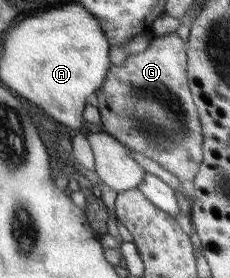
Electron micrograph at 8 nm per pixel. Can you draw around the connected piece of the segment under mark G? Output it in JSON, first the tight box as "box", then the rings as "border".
{"box":[96,31,205,182],"border":[[[174,31],[163,36],[153,36],[145,51],[129,55],[120,66],[111,66],[107,72],[106,83],[103,83],[96,93],[103,130],[131,150],[155,160],[159,166],[177,176],[180,182],[184,180],[193,182],[195,179],[199,167],[202,166],[205,142],[202,121],[192,99],[188,80],[186,44]]]}

